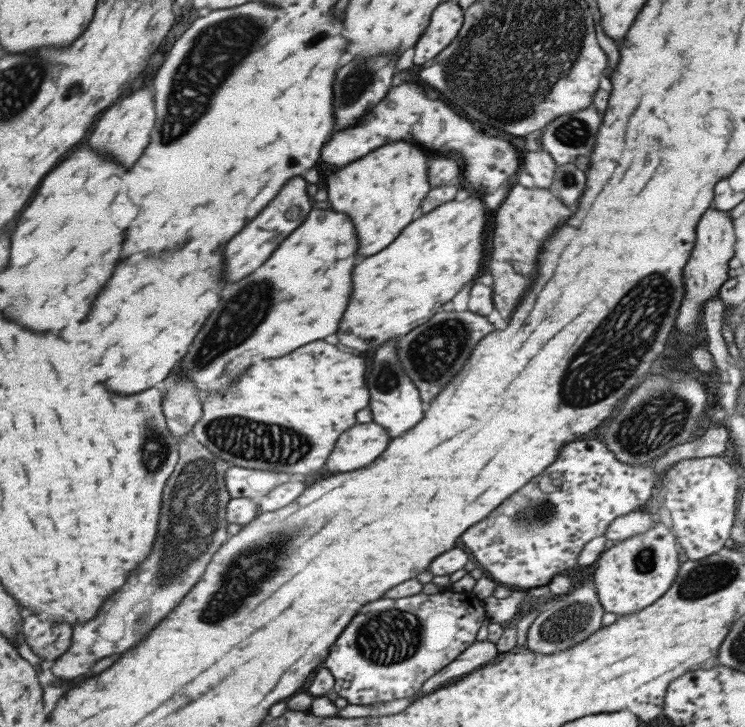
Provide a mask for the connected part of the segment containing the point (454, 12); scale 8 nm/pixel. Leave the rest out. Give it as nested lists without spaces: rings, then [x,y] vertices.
[[[456,2],[439,4],[429,20],[429,26],[419,36],[419,42],[413,46],[413,64],[423,64],[437,56],[461,28],[462,8]]]

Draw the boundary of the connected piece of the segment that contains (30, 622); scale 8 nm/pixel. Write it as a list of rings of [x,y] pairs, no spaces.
[[[33,616],[23,620],[22,624],[19,632],[25,644],[41,660],[55,660],[67,651],[69,638],[71,638],[71,628],[67,624],[45,626],[43,622],[37,622],[37,618]]]

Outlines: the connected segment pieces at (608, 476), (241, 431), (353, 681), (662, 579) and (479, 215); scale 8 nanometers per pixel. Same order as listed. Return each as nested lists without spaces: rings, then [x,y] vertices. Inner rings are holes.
[[[598,439],[593,440],[579,440],[568,442],[561,450],[559,450],[559,454],[557,454],[557,458],[551,462],[541,474],[538,476],[533,476],[511,496],[511,498],[507,498],[507,500],[503,500],[487,518],[483,518],[483,522],[477,522],[475,526],[471,526],[471,528],[467,528],[459,538],[461,538],[461,544],[465,544],[465,548],[469,550],[469,554],[481,564],[481,568],[487,572],[487,576],[493,582],[496,582],[498,585],[504,585],[505,587],[515,586],[519,590],[525,590],[528,588],[535,588],[537,586],[546,585],[551,578],[553,578],[553,574],[559,574],[561,570],[571,569],[577,562],[577,556],[581,551],[581,548],[584,546],[586,542],[589,542],[591,538],[595,538],[595,536],[601,536],[605,533],[605,527],[609,526],[609,523],[613,522],[613,519],[618,516],[623,516],[628,512],[631,512],[637,508],[637,506],[641,506],[641,504],[647,502],[655,491],[657,487],[659,476],[655,476],[653,474],[653,470],[647,465],[637,465],[631,466],[627,463],[623,463],[619,461],[619,459],[615,458],[615,455],[607,449],[607,445],[603,443],[603,441],[599,441]]]
[[[315,340],[307,346],[301,346],[299,350],[295,350],[293,354],[287,354],[283,358],[275,358],[271,362],[267,360],[261,360],[261,358],[253,358],[253,364],[249,366],[249,370],[239,376],[239,380],[235,382],[235,386],[231,386],[231,390],[223,396],[211,396],[207,398],[201,408],[203,408],[203,414],[197,422],[197,426],[193,424],[191,434],[197,438],[199,444],[203,444],[211,454],[215,454],[217,458],[233,464],[233,466],[241,466],[241,468],[251,468],[251,470],[269,470],[269,472],[283,472],[285,474],[313,474],[315,470],[319,470],[325,462],[325,458],[329,456],[337,436],[341,434],[341,430],[347,430],[349,426],[355,424],[355,412],[363,410],[369,402],[369,392],[367,392],[367,386],[365,386],[365,360],[359,358],[359,356],[353,356],[353,354],[347,354],[347,352],[341,352],[337,346],[331,346],[323,340]],[[257,436],[261,436],[261,446],[251,446],[255,444]]]
[[[446,589],[431,595],[419,592],[395,600],[379,598],[375,602],[365,604],[345,626],[341,636],[335,640],[335,646],[331,646],[331,652],[323,660],[323,666],[335,678],[333,692],[345,698],[349,704],[363,706],[375,704],[379,700],[389,702],[397,698],[409,698],[421,688],[421,684],[429,676],[433,676],[437,670],[455,660],[474,642],[478,628],[481,628],[483,620],[488,618],[482,601],[470,592],[457,593]]]
[[[655,521],[647,531],[604,549],[596,558],[592,580],[604,612],[613,612],[617,617],[635,613],[661,597],[679,570],[677,545],[674,533],[661,521]]]
[[[469,196],[461,202],[451,200],[423,214],[421,218],[413,220],[395,238],[395,242],[391,242],[391,246],[383,248],[379,254],[369,256],[361,260],[357,266],[353,266],[349,302],[341,316],[339,328],[335,332],[339,344],[349,346],[357,352],[365,352],[369,348],[383,344],[389,338],[403,336],[411,328],[427,322],[435,312],[439,312],[439,304],[445,304],[447,300],[451,300],[453,294],[459,291],[465,282],[473,280],[477,274],[481,252],[483,252],[483,248],[479,248],[483,242],[483,230],[485,230],[483,226],[485,226],[485,214],[483,214],[483,204],[479,202],[479,198]]]

